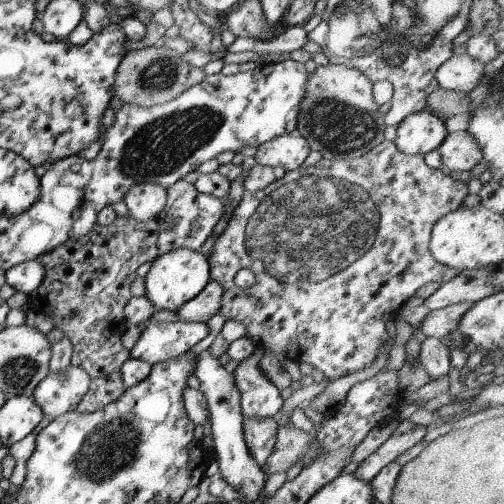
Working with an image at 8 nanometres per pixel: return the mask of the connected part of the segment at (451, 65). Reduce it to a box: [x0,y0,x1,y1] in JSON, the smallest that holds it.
[434,53,483,94]

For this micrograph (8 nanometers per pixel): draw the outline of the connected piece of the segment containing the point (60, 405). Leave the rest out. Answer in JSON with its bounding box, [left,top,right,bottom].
[31,365,89,418]

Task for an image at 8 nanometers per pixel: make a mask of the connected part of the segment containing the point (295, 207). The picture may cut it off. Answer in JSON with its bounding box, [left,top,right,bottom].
[205,140,467,381]

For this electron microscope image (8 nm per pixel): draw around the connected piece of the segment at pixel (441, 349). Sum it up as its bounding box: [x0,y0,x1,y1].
[418,338,450,380]

